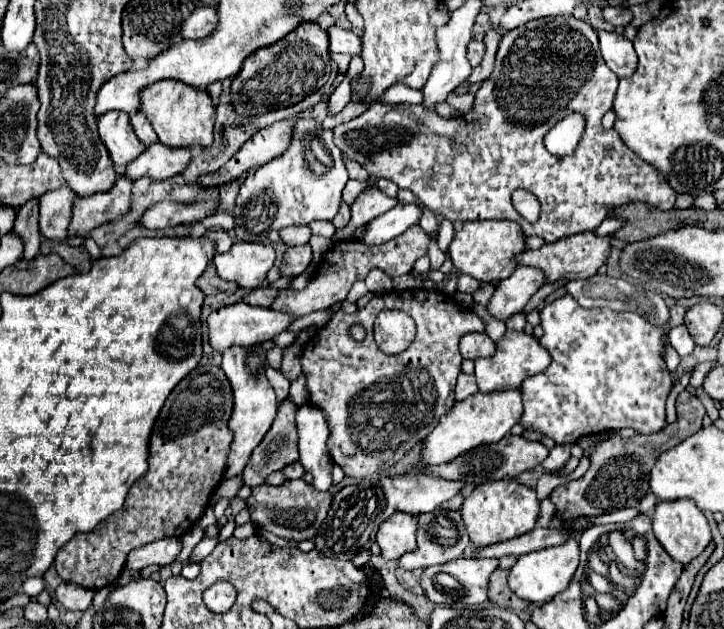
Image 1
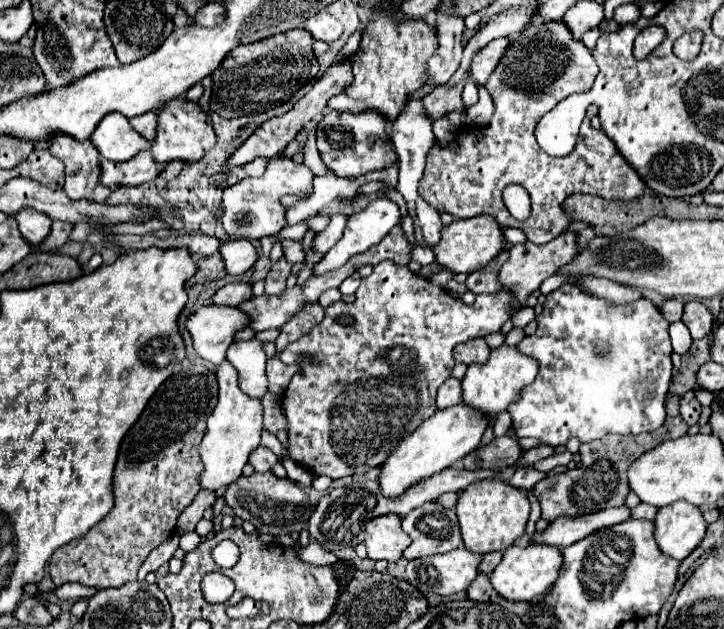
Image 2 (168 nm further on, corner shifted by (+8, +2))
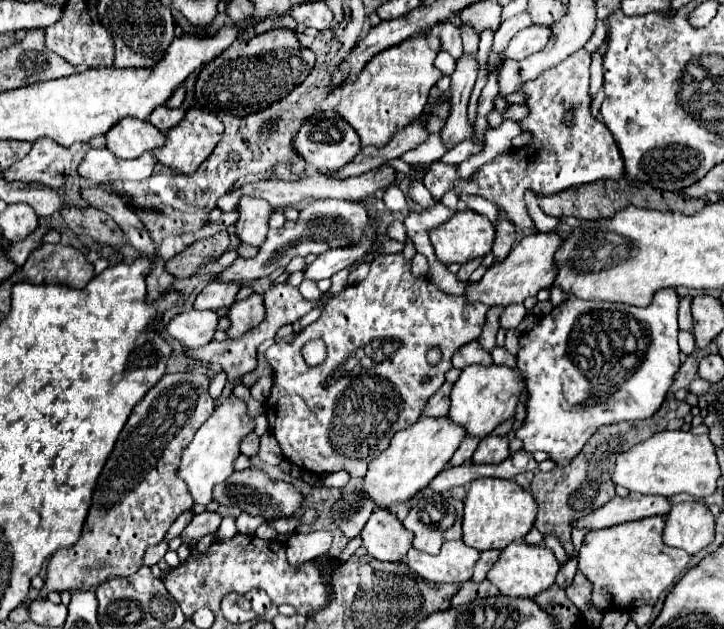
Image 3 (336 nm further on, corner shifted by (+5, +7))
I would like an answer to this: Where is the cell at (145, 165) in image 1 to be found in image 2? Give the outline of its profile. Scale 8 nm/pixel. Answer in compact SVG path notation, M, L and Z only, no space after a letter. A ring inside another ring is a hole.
M150 151L138 153L132 161L114 163L108 159L100 161L100 183L106 187L112 185L142 185L146 181L156 179L166 165L160 165L152 159Z

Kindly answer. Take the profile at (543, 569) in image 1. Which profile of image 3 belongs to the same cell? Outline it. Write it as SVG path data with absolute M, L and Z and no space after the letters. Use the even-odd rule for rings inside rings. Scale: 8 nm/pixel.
M511 542L505 550L501 550L499 560L495 566L489 570L487 580L493 582L501 594L505 596L515 596L515 598L531 598L549 586L555 584L555 576L559 572L559 560L555 558L553 550L549 550L543 544L527 544L527 542Z

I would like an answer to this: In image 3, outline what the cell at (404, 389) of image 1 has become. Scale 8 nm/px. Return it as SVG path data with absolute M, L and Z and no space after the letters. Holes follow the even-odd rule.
M403 252L377 256L371 264L369 276L333 296L323 308L319 320L303 328L291 342L275 342L265 352L275 372L265 410L271 432L285 458L317 476L337 470L347 470L351 476L363 476L369 462L387 448L391 438L421 418L427 400L445 382L445 372L451 368L453 352L479 338L487 312L489 308L479 310L479 304L467 304L465 296L445 294L425 276L415 276L411 272L411 260L407 260ZM313 338L321 338L327 346L327 360L315 368L307 366L301 358L303 344ZM431 348L441 350L441 360L437 364L427 360Z

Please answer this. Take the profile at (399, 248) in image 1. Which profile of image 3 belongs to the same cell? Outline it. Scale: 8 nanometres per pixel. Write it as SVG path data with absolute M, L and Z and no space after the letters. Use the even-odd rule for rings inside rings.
M251 294L249 298L235 302L229 308L229 318L231 318L231 328L227 330L229 338L239 338L257 324L263 322L265 308L263 308L263 296L261 294Z

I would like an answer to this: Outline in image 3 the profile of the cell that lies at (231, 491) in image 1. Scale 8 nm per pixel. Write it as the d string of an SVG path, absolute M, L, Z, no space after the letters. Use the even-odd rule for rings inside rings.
M185 510L175 522L173 522L173 526L169 528L169 532L165 534L165 540L171 540L171 538L175 538L175 536L179 536L185 528L187 528L187 524L193 520L193 510Z

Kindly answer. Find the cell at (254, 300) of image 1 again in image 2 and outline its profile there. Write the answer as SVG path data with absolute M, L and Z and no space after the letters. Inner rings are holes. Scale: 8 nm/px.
M228 283L222 289L218 289L212 297L214 305L228 305L228 307L236 307L242 301L252 297L252 287L248 283Z

